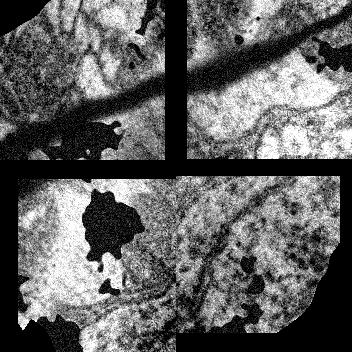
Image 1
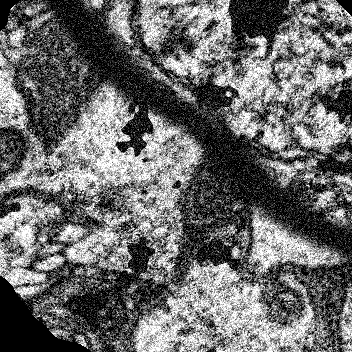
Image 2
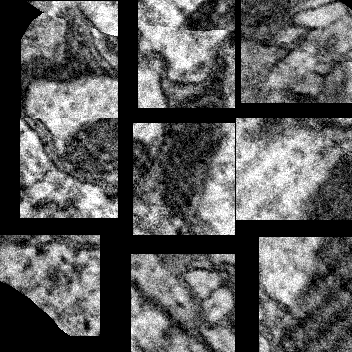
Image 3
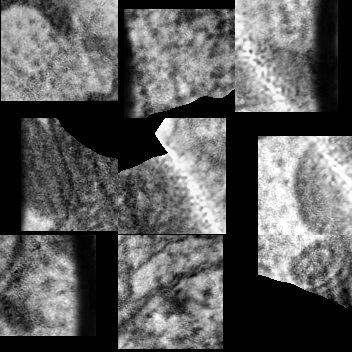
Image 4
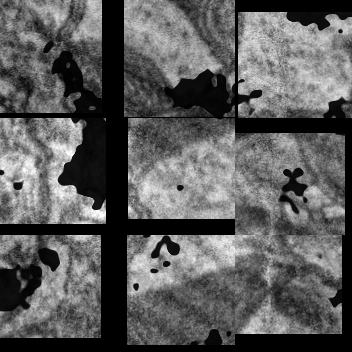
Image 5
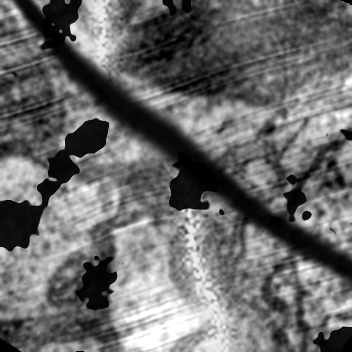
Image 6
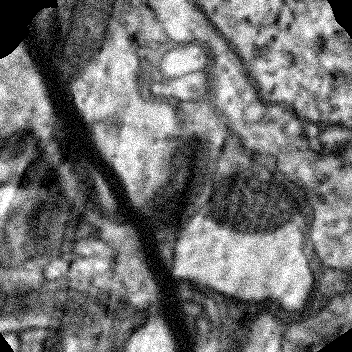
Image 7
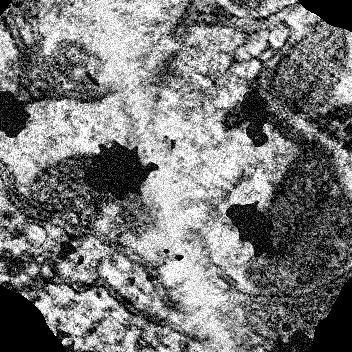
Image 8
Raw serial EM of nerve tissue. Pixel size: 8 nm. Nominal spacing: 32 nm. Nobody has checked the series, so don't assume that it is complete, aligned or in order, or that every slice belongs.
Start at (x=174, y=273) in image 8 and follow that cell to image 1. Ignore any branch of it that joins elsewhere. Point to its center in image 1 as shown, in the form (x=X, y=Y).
(x=269, y=147)

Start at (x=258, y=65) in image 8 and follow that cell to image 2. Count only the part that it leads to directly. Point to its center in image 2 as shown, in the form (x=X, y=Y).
(x=70, y=233)

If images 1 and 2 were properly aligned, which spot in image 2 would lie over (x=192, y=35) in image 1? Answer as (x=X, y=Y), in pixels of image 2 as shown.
(x=14, y=193)

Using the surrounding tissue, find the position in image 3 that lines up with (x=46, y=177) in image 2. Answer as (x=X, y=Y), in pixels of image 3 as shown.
(x=339, y=137)

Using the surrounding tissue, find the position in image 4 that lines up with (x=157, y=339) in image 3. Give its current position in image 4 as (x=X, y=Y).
(x=138, y=344)

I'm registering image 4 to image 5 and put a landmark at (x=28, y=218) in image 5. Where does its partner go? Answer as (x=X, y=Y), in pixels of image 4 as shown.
(x=141, y=333)

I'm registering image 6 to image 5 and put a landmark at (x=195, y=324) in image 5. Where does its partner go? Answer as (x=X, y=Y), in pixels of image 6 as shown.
(x=232, y=46)

